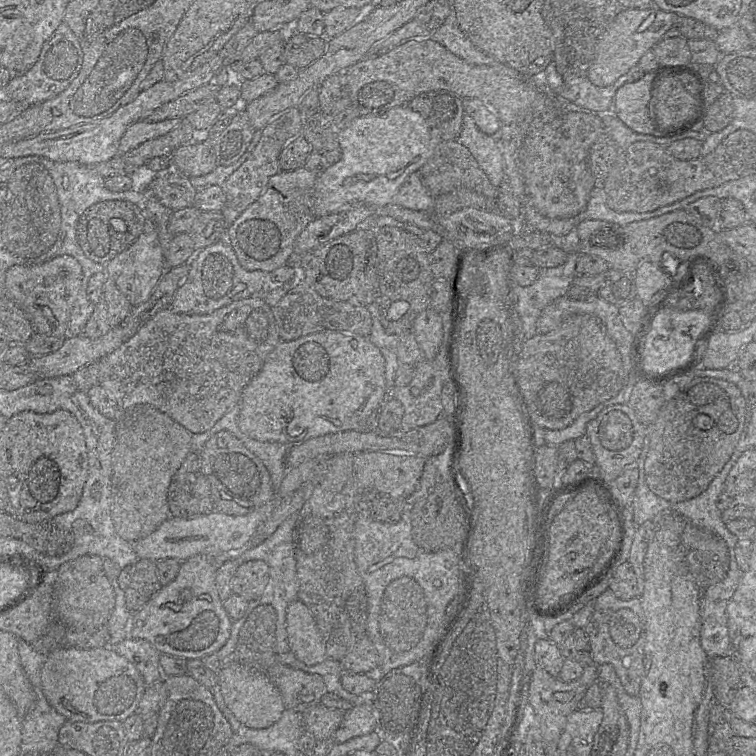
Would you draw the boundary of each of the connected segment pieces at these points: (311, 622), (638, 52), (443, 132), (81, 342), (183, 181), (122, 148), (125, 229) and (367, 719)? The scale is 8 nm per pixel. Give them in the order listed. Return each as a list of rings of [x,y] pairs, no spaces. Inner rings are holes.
[[[300,599],[289,604],[286,630],[290,652],[308,666],[322,663],[326,647],[322,634],[308,606]]]
[[[658,8],[639,10],[623,9],[598,39],[594,59],[588,69],[588,79],[598,87],[614,84],[618,78],[626,74],[639,63],[641,57],[662,40],[664,34],[677,22],[679,15]]]
[[[425,92],[413,98],[408,106],[438,129],[442,141],[454,141],[459,136],[465,111],[462,99],[454,93]]]
[[[115,326],[100,338],[72,336],[66,338],[62,347],[57,351],[42,356],[31,356],[27,363],[38,378],[73,376],[81,367],[99,361],[116,350],[137,331],[137,328]]]
[[[175,167],[167,172],[156,173],[157,176],[148,192],[154,195],[161,204],[172,211],[193,205],[198,190],[191,184],[190,177]]]
[[[172,118],[159,122],[149,122],[141,119],[133,123],[120,139],[118,155],[124,155],[148,140],[167,135],[179,125],[181,119]]]
[[[106,200],[90,206],[77,223],[77,240],[84,254],[106,264],[129,248],[142,234],[147,217],[136,204],[126,200]]]
[[[372,703],[354,705],[345,712],[344,718],[331,740],[334,743],[343,743],[354,737],[368,735],[377,726]]]

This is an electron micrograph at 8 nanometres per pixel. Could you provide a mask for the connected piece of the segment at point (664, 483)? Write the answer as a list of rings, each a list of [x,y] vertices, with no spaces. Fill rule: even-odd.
[[[694,377],[691,381],[686,382],[686,384],[678,391],[674,398],[665,402],[659,412],[657,419],[649,426],[646,426],[646,436],[648,437],[649,449],[644,462],[644,472],[646,484],[650,491],[653,492],[656,496],[668,501],[669,503],[678,503],[689,500],[703,493],[731,458],[741,436],[745,422],[745,415],[745,399],[743,398],[740,390],[733,383],[712,377]]]

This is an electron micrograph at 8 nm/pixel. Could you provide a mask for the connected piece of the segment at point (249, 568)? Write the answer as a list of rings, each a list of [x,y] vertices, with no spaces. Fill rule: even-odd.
[[[250,560],[240,564],[231,580],[232,593],[247,601],[259,599],[269,581],[269,565],[263,560]]]

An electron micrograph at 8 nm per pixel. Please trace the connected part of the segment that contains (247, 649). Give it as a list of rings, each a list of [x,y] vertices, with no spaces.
[[[258,605],[240,630],[233,661],[247,668],[263,672],[279,690],[285,708],[304,713],[319,705],[321,697],[328,691],[320,675],[306,673],[278,661],[278,654],[275,652],[276,621],[277,613],[273,606]]]

